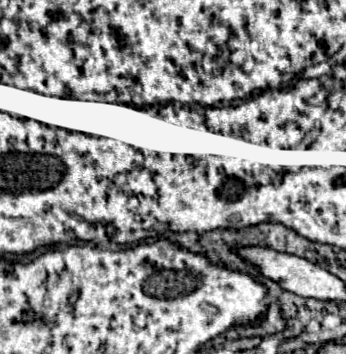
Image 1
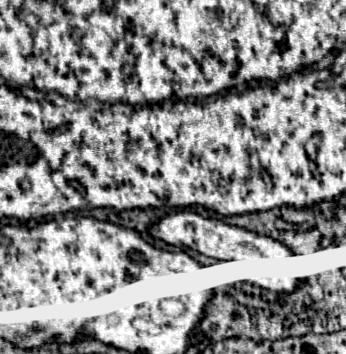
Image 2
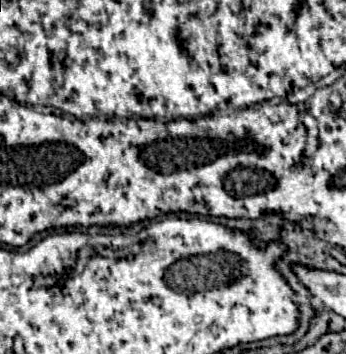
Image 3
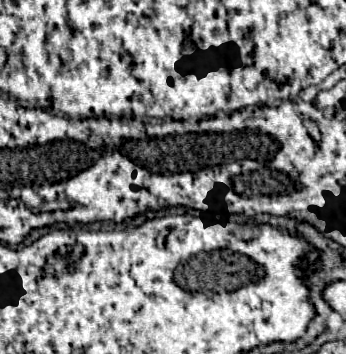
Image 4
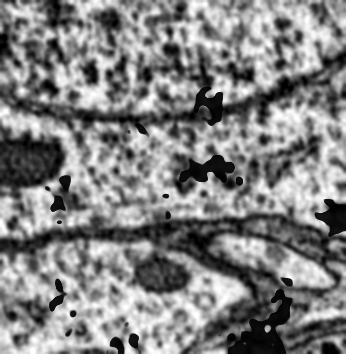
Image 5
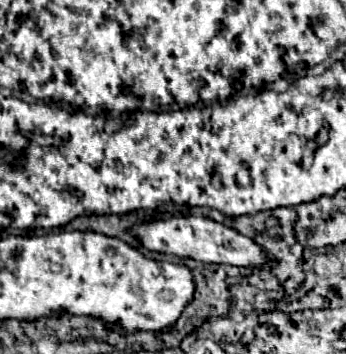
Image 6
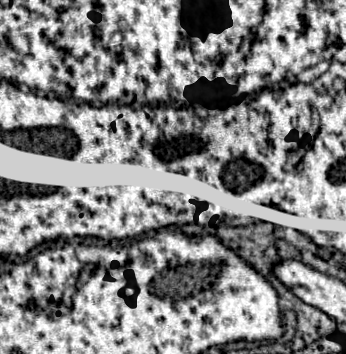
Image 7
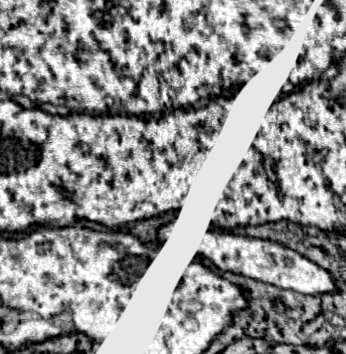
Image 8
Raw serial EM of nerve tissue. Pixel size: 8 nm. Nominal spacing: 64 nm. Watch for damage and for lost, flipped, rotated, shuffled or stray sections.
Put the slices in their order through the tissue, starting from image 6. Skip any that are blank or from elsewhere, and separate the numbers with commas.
6, 2, 8, 5, 1, 7, 3, 4

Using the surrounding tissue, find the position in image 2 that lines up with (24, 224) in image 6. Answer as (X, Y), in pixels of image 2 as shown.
(21, 209)

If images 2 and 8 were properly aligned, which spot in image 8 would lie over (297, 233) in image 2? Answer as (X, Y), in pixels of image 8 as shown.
(309, 245)

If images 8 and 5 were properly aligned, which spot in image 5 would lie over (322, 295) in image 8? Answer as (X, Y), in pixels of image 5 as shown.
(303, 285)

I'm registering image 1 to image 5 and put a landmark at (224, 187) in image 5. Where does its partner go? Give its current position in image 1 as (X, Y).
(223, 195)

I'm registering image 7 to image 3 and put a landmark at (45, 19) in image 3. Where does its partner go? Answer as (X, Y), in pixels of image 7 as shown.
(48, 6)

